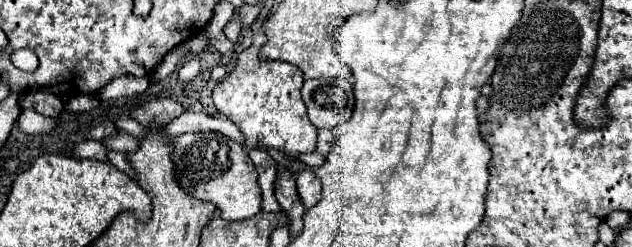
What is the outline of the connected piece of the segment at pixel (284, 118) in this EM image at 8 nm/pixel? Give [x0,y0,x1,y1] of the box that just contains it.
[214,45,316,161]

